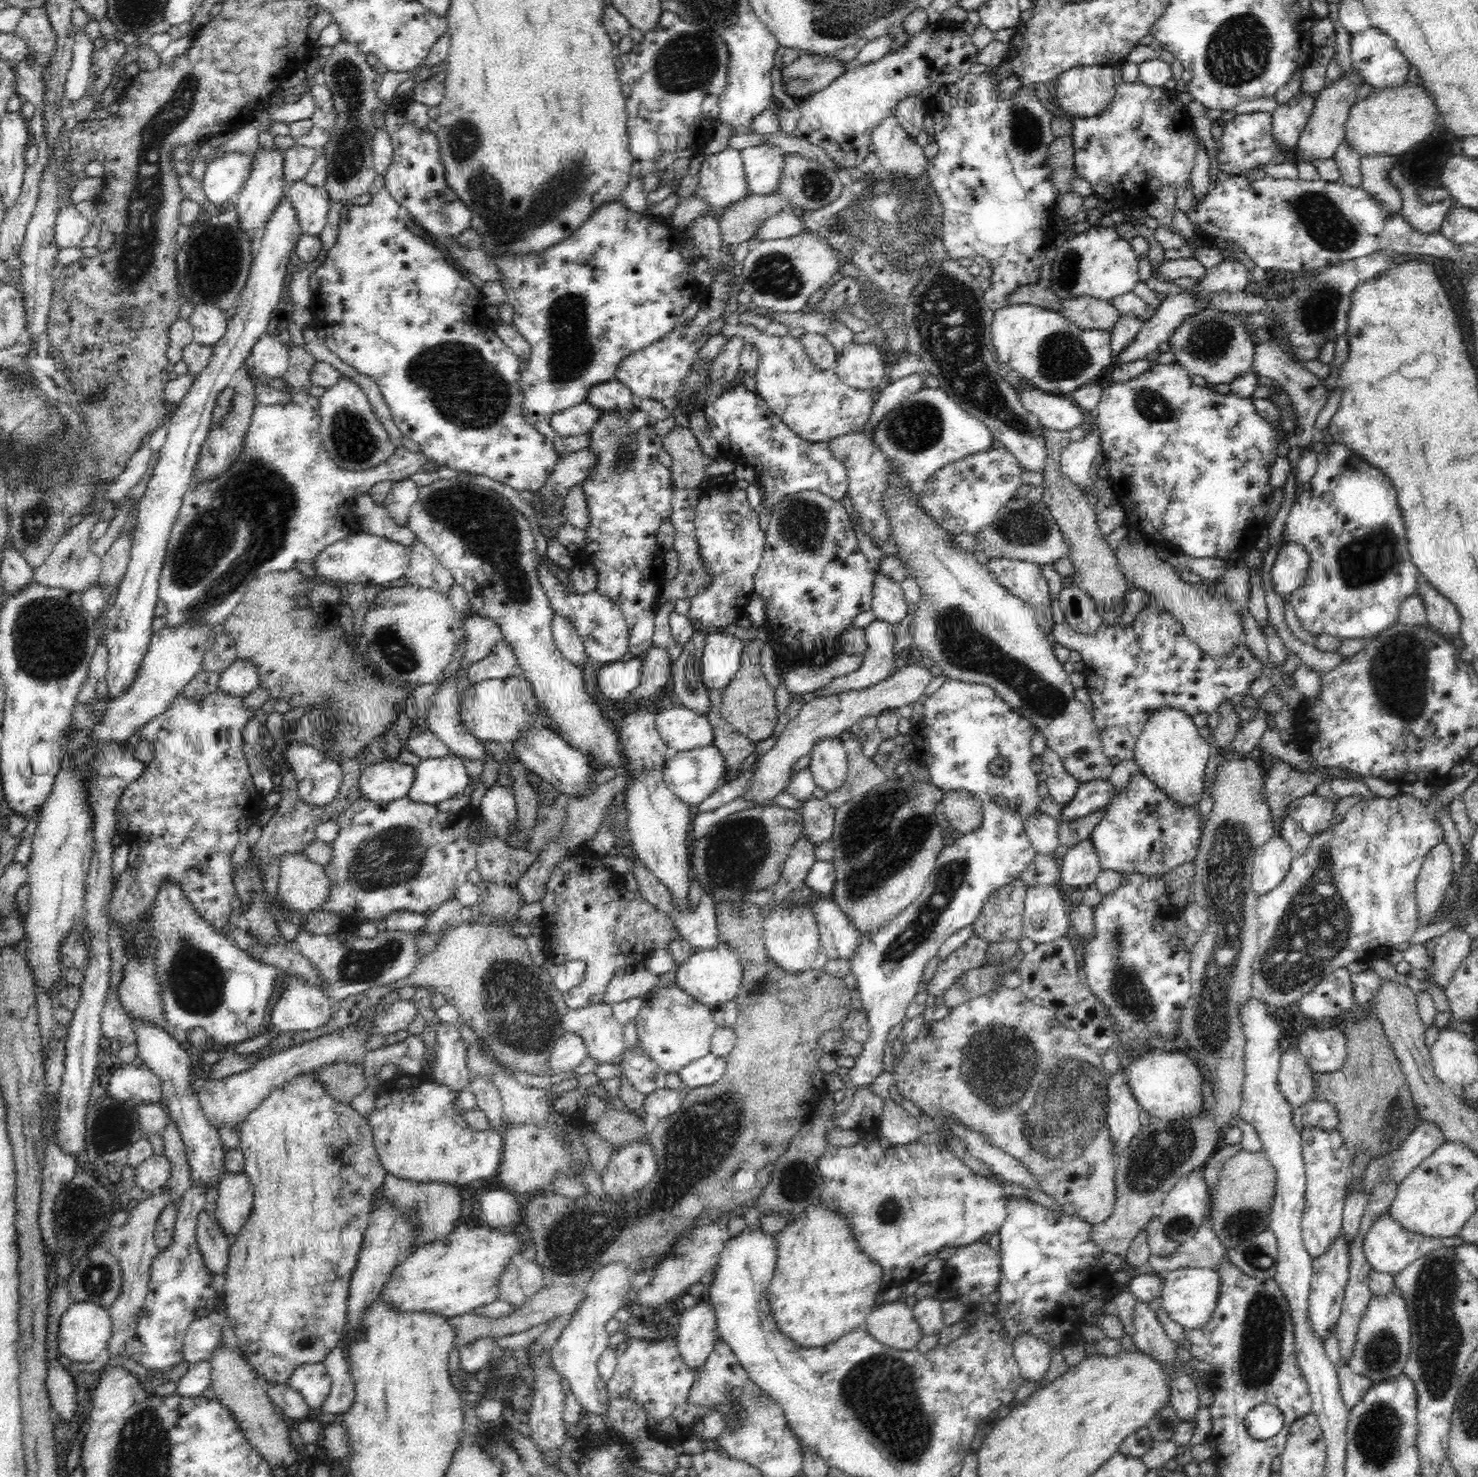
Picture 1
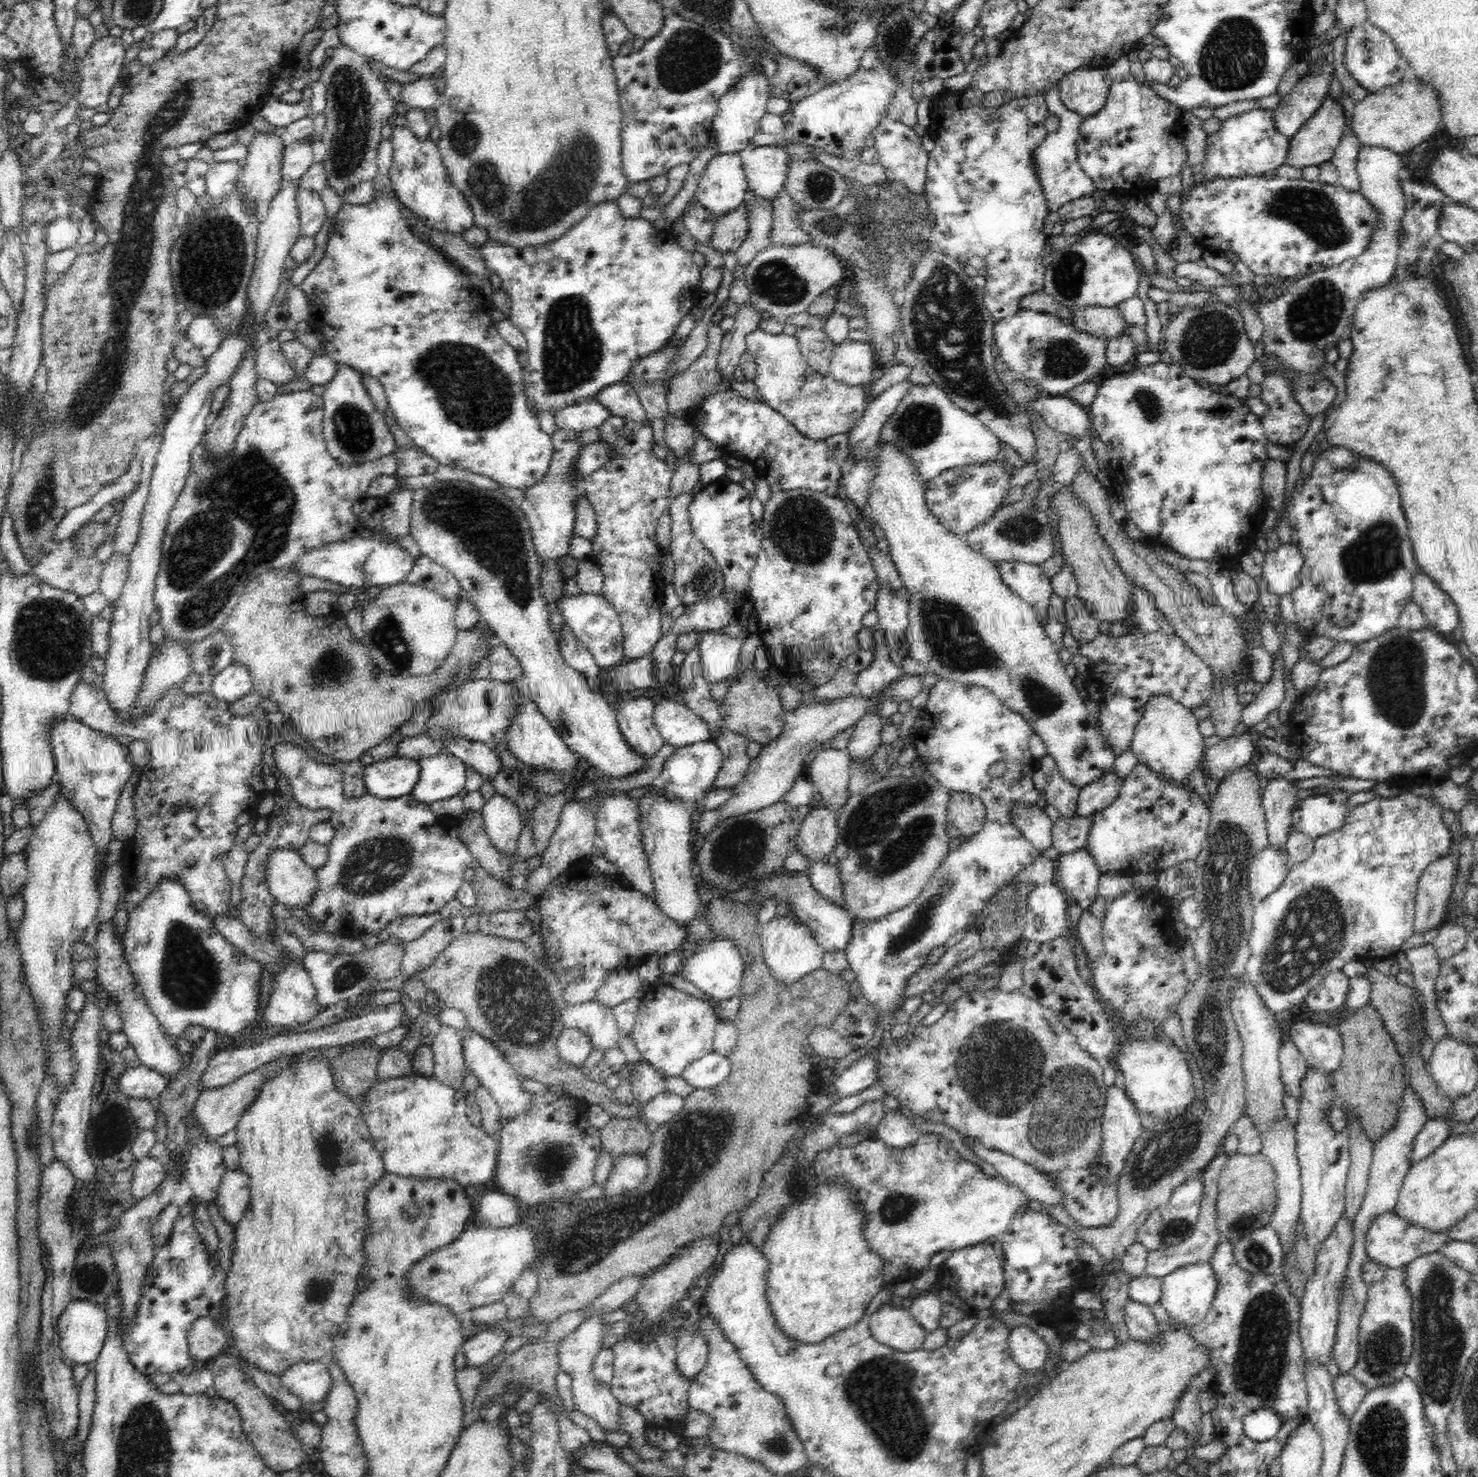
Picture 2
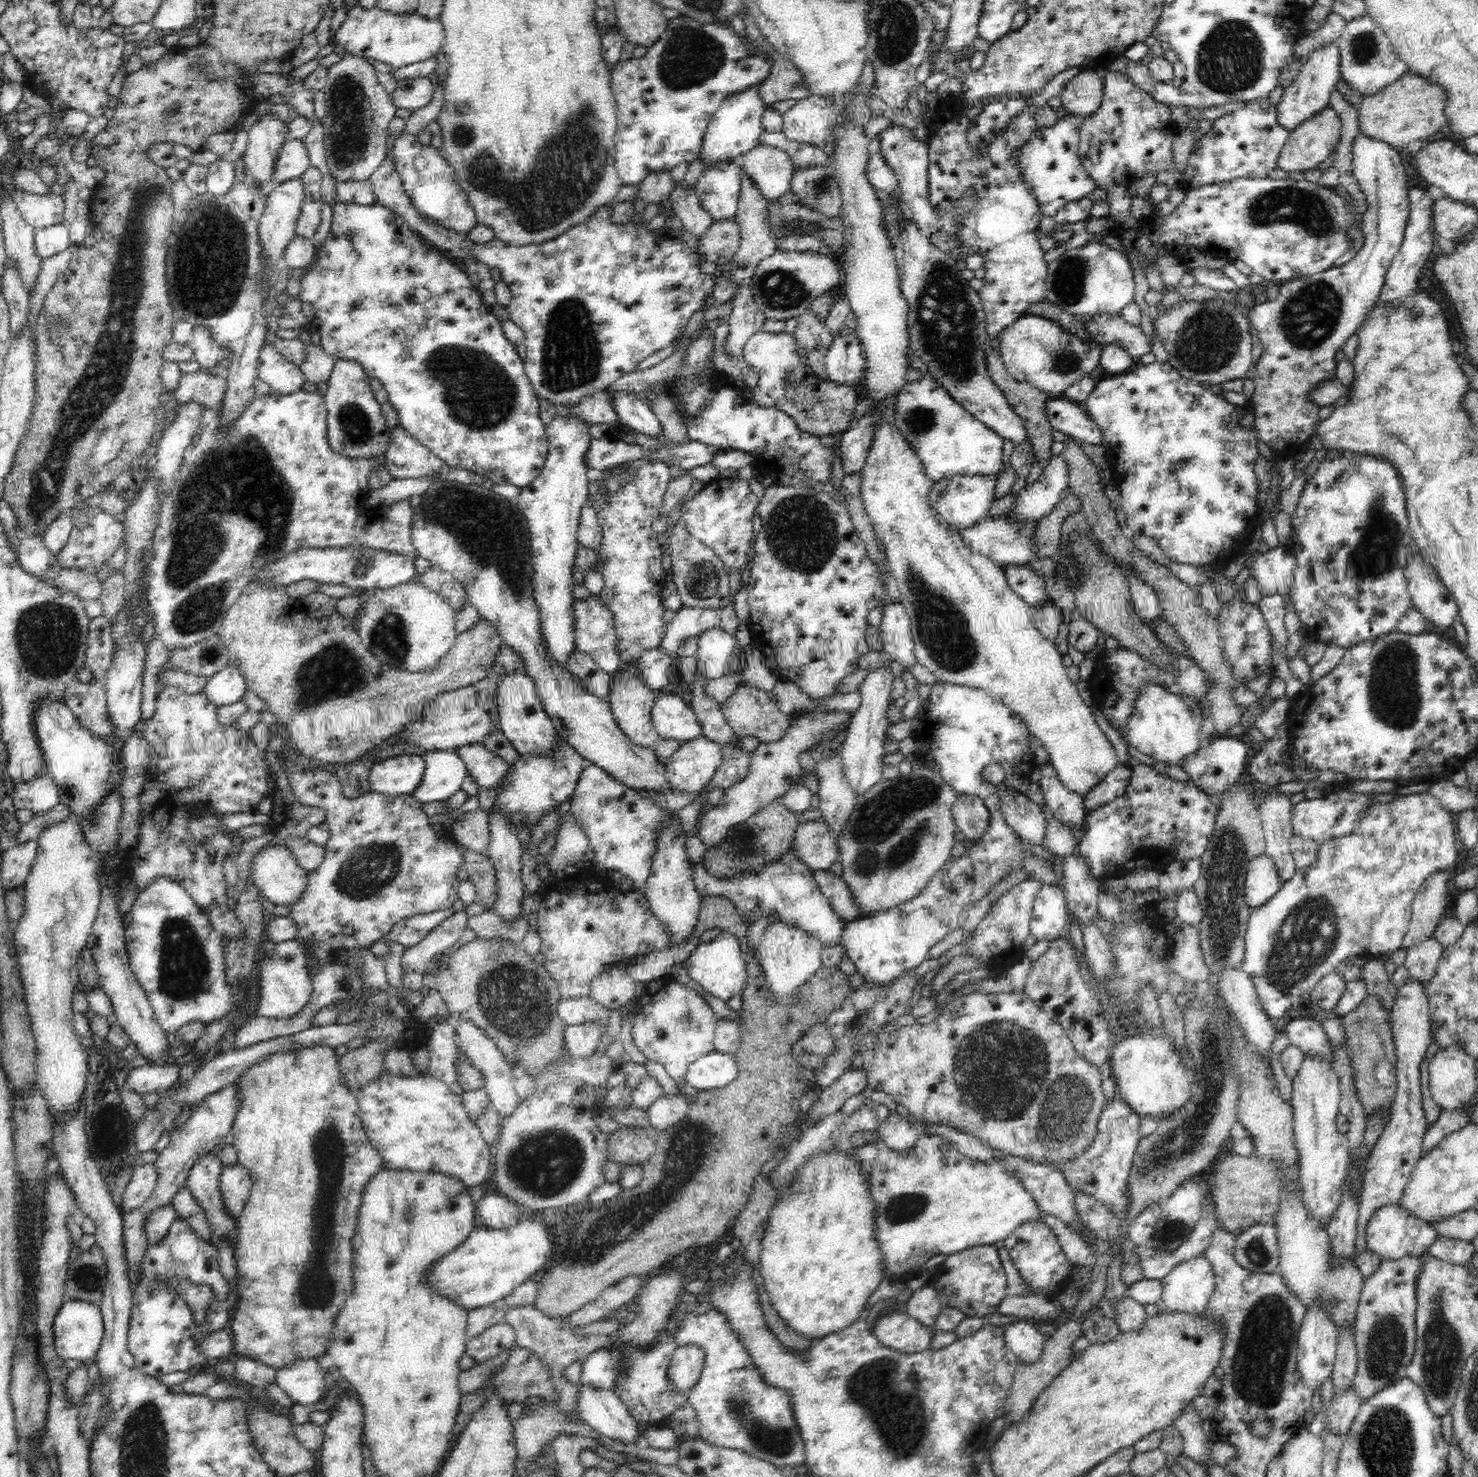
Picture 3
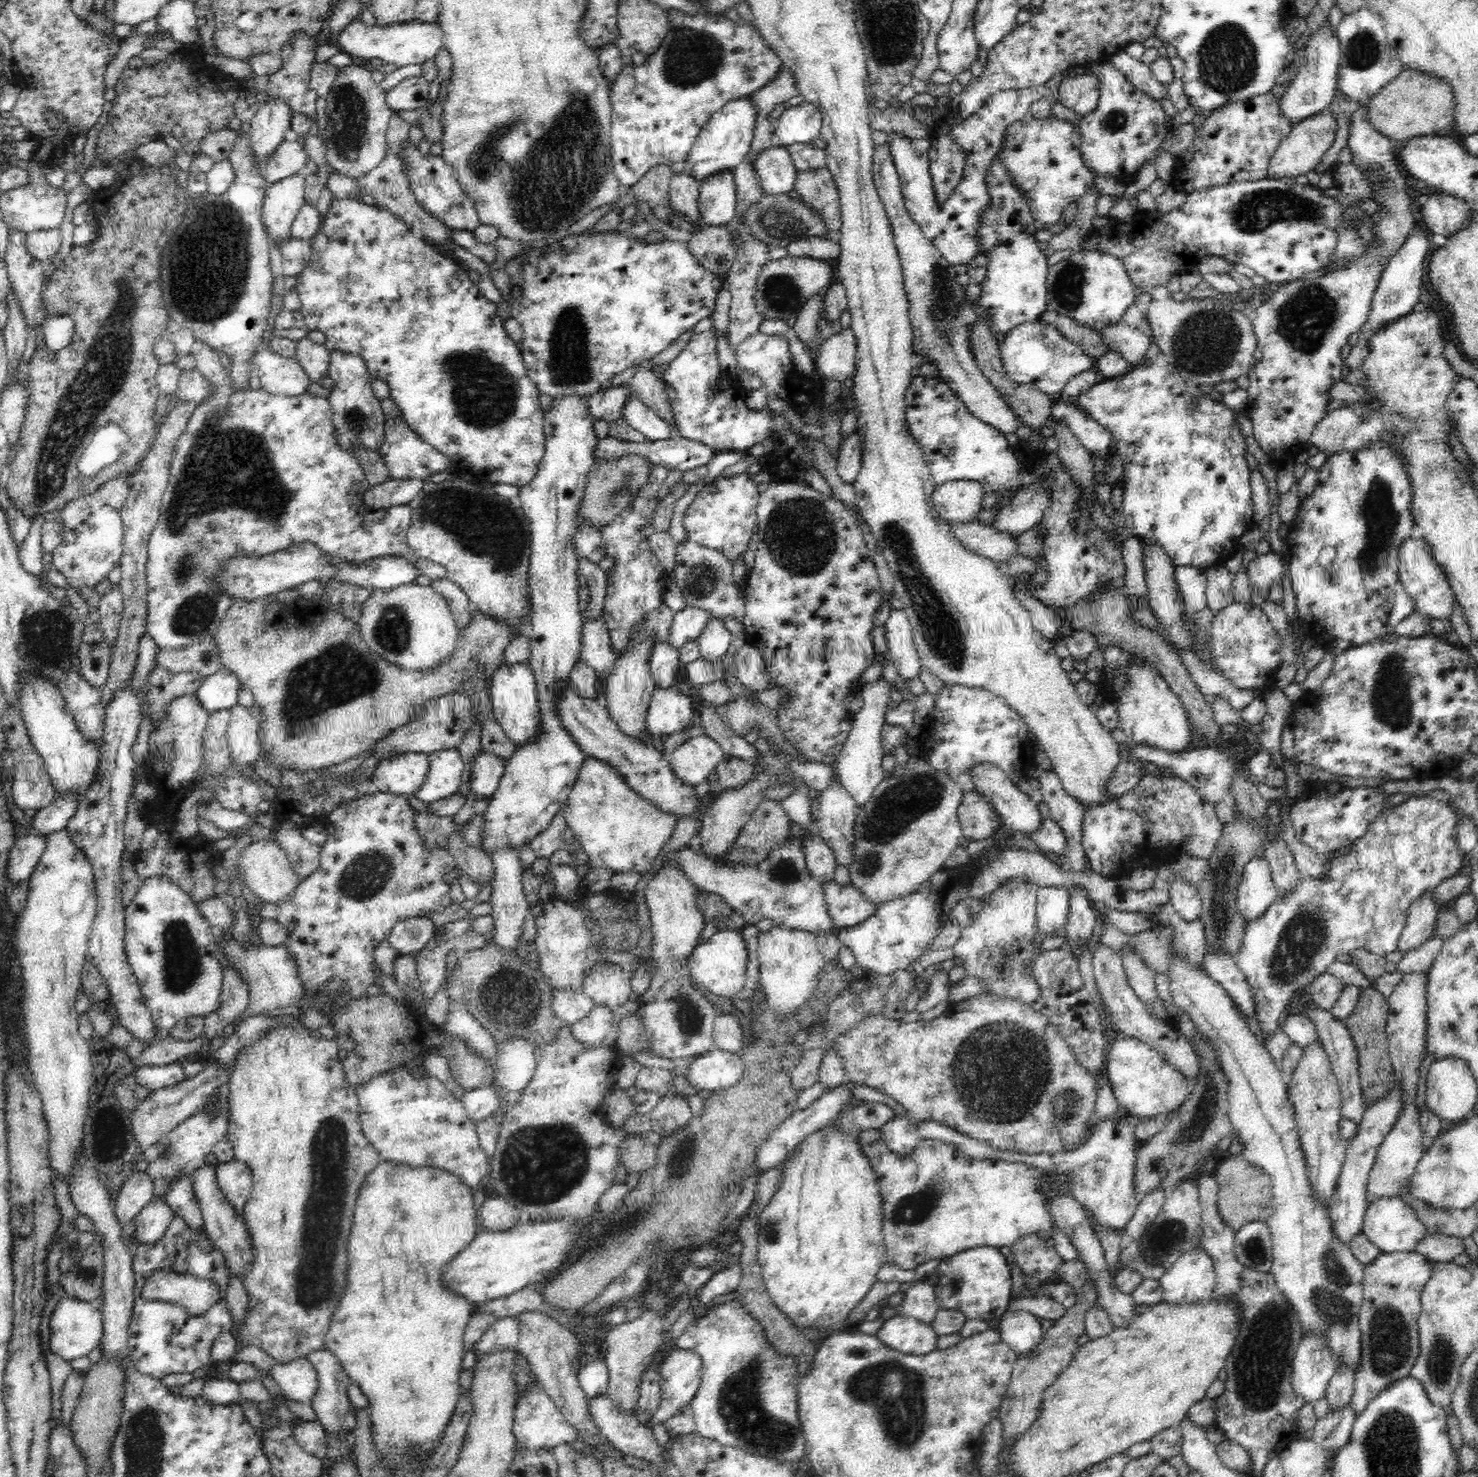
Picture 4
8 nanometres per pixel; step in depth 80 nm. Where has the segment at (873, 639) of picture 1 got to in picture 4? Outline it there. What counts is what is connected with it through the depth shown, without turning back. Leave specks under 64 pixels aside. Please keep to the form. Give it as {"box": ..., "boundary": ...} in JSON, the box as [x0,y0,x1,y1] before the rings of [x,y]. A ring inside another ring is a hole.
{"box":[834,675,891,808],"boundary":[[[885,675],[874,682],[862,684],[860,690],[863,698],[862,708],[853,715],[852,730],[834,762],[837,778],[846,791],[854,797],[857,808],[860,808],[872,796],[873,790],[884,778],[882,758],[886,752],[881,743],[881,729],[886,725],[885,712],[888,710],[888,703],[891,702],[891,685]]]}

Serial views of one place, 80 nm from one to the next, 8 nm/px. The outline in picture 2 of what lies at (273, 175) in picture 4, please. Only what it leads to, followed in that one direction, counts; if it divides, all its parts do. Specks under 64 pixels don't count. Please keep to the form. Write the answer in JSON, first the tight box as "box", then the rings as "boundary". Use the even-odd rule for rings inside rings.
{"box":[281,141,313,181],"boundary":[[[299,141],[285,146],[281,164],[281,176],[284,181],[299,180],[309,169],[313,160],[310,143]]]}

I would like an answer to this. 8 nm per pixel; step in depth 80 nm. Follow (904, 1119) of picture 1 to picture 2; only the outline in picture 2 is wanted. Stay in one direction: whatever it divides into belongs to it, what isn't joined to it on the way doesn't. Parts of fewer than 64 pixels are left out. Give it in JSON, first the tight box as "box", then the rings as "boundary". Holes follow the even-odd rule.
{"box":[873,1109,921,1148],"boundary":[[[888,1109],[873,1136],[893,1148],[908,1148],[916,1144],[921,1132],[914,1126],[913,1119],[904,1116],[899,1110]]]}

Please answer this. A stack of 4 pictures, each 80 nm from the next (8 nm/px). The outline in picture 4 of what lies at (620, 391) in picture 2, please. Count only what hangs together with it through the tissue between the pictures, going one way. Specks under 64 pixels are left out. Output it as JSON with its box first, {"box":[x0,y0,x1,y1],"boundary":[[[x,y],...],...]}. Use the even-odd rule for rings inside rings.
{"box":[622,394,676,441],"boundary":[[[635,394],[627,398],[622,414],[634,430],[642,432],[648,441],[666,440],[676,435],[671,424],[662,420],[650,407],[646,406]]]}

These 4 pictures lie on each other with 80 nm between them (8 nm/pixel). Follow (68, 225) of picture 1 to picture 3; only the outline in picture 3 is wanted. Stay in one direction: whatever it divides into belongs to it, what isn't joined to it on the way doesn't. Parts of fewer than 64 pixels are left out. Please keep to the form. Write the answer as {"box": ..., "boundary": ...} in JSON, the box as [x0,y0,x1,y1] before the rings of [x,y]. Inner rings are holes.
{"box":[34,222,73,260],"boundary":[[[65,222],[55,224],[50,228],[35,229],[34,238],[35,253],[43,260],[73,248],[70,229],[68,229]]]}

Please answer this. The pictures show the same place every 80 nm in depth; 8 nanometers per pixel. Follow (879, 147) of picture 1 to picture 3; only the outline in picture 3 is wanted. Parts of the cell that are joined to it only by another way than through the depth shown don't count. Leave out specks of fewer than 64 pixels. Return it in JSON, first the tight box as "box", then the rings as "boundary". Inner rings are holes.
{"box":[879,126,974,235],"boundary":[[[892,126],[888,130],[879,133],[880,137],[880,151],[882,152],[882,159],[896,174],[896,179],[899,183],[901,200],[908,205],[912,211],[912,220],[914,220],[919,229],[928,234],[933,235],[936,231],[946,231],[948,235],[958,235],[955,230],[957,226],[965,219],[967,212],[970,210],[971,198],[974,191],[969,189],[967,194],[962,196],[960,200],[956,200],[954,208],[948,212],[936,212],[932,210],[929,197],[929,179],[927,170],[929,168],[929,144],[918,140],[918,138],[911,132],[910,128],[904,126]]]}

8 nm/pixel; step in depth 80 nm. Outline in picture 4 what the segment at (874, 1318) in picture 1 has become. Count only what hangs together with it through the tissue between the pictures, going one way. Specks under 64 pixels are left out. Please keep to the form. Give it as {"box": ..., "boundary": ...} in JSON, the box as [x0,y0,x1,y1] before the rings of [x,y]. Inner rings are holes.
{"box":[872,1314,938,1356],"boundary":[[[897,1314],[880,1321],[872,1332],[886,1347],[904,1354],[920,1356],[937,1350],[938,1334],[931,1323],[906,1315]]]}

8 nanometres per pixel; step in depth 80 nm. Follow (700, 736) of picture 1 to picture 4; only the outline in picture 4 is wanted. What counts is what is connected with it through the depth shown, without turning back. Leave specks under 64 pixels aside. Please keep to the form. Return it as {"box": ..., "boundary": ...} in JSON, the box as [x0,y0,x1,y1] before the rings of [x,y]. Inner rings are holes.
{"box":[646,687,696,736],"boundary":[[[674,687],[656,688],[650,698],[646,725],[652,736],[671,736],[696,724],[692,699]]]}

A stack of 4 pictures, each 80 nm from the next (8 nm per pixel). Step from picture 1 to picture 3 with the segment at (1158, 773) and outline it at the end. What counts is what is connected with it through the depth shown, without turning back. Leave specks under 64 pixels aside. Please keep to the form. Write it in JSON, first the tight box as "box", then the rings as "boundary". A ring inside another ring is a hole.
{"box":[1124,684,1205,766],"boundary":[[[1144,684],[1138,690],[1134,712],[1124,732],[1125,741],[1160,764],[1180,766],[1190,754],[1198,752],[1205,741],[1194,722],[1194,714],[1183,699],[1160,684]]]}

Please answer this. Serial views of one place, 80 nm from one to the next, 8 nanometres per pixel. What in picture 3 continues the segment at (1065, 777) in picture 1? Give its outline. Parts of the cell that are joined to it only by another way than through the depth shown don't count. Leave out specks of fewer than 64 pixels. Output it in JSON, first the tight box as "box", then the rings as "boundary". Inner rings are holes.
{"box":[1039,763,1086,829],"boundary":[[[1046,763],[1041,769],[1039,784],[1045,799],[1045,805],[1053,812],[1060,822],[1066,823],[1072,829],[1079,829],[1086,818],[1083,798],[1078,793],[1072,793],[1059,779],[1052,763]]]}

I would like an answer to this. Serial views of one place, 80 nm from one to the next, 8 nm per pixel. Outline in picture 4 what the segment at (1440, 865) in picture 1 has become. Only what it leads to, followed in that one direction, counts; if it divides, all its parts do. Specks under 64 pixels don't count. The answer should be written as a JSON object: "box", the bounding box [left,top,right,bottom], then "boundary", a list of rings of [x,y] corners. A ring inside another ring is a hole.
{"box":[1397,888,1440,952],"boundary":[[[1431,888],[1421,894],[1411,905],[1406,924],[1400,934],[1397,950],[1408,952],[1434,937],[1440,907],[1436,905],[1434,890]]]}

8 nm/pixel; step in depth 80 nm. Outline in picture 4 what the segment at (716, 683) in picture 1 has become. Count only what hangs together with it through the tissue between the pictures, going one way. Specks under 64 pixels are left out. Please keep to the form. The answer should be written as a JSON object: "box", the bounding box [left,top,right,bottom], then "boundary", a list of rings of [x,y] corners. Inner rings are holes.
{"box":[698,617,732,662],"boundary":[[[713,617],[698,636],[700,658],[708,662],[718,662],[727,653],[732,636],[726,630],[722,619]]]}

